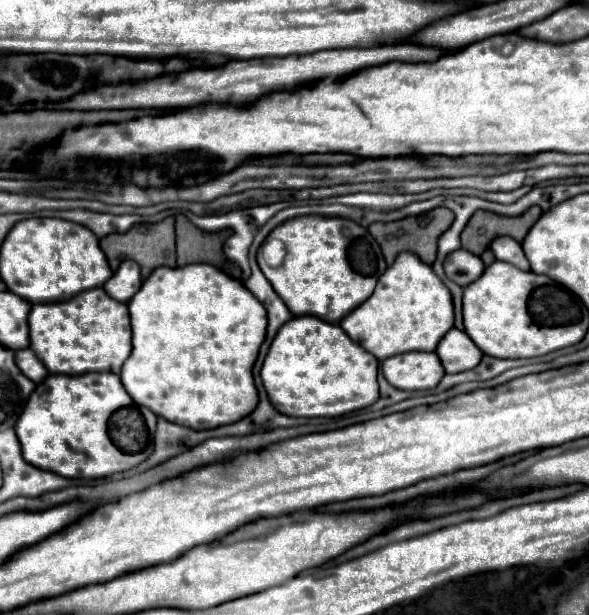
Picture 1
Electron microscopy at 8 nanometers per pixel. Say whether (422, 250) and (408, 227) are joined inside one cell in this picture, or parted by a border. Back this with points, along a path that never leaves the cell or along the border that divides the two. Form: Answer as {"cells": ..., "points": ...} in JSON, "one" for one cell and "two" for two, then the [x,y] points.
{"cells":"one","points":[[420,238]]}

